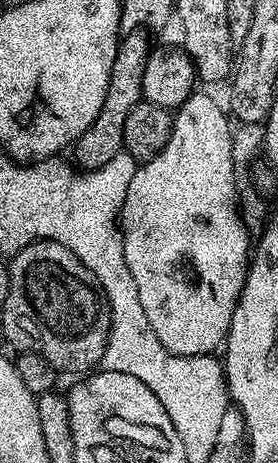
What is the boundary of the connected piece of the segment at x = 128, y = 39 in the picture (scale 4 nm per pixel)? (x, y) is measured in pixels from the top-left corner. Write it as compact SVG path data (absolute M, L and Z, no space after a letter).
M139 29L127 32L118 44L116 61L112 61L112 77L108 77L108 93L104 93L104 105L100 113L96 113L96 121L86 132L78 138L78 142L73 144L73 162L81 170L95 171L112 157L123 154L124 148L124 121L128 121L128 113L136 109L136 105L143 102L142 90L144 89L144 67L148 65L148 59L152 50L152 42L145 30Z

